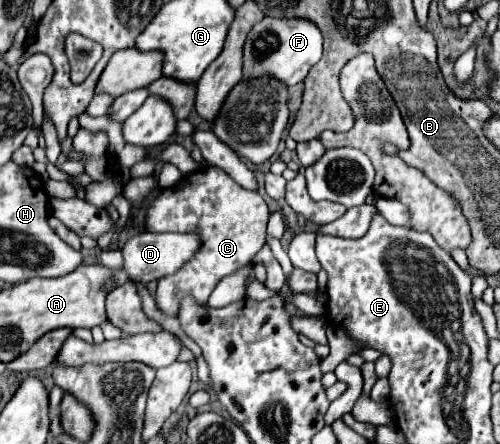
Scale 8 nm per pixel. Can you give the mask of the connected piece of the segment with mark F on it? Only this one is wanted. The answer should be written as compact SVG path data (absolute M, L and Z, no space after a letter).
M265 16L261 22L253 26L253 30L247 36L243 48L243 62L245 62L243 78L257 78L269 74L293 86L307 76L313 64L319 62L321 52L323 52L323 36L317 24L313 24L311 20Z

